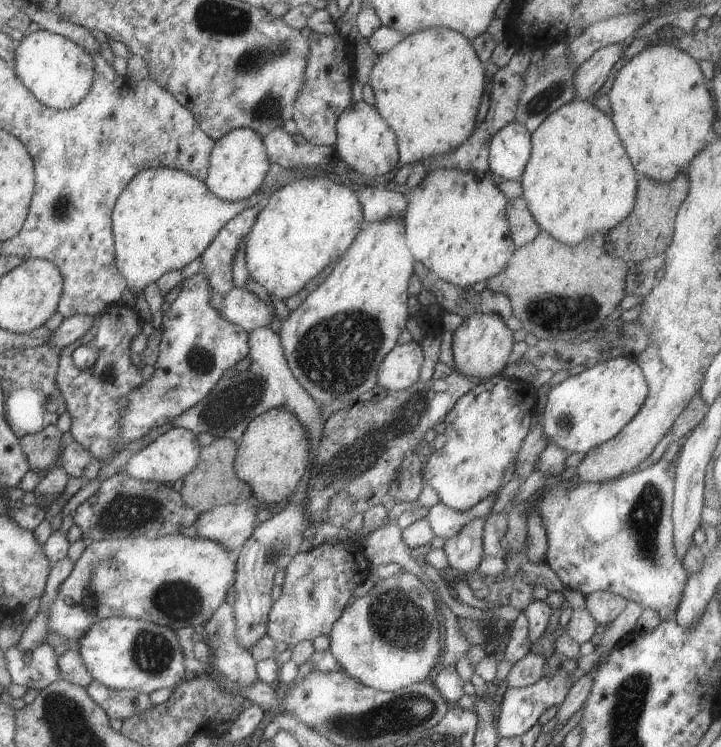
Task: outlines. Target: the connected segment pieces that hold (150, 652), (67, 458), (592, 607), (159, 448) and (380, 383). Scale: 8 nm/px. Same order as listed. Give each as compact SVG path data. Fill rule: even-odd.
M113 616L97 620L89 626L89 630L77 640L75 648L89 672L92 680L99 682L111 690L134 690L149 694L160 688L173 688L183 680L185 664L183 654L177 642L175 631L147 620L129 618L128 616Z
M71 442L63 446L58 465L68 476L83 477L90 481L96 478L102 461L93 458L81 444Z
M607 591L589 593L589 596L584 597L584 603L591 618L599 625L613 622L626 605L623 597Z
M170 428L167 432L157 436L153 442L145 445L127 460L122 472L129 478L137 480L151 480L159 483L175 482L177 478L183 478L190 473L199 460L200 445L195 438L195 433L184 428Z
M411 340L396 344L379 363L377 368L377 387L385 390L399 391L419 380L423 362L423 351L420 343Z

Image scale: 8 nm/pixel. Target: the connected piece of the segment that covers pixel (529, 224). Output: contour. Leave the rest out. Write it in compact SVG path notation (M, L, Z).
M522 196L507 200L505 216L507 216L507 222L509 222L511 240L516 248L533 240L539 234L540 228L537 226L537 222L533 220L533 216L531 216Z

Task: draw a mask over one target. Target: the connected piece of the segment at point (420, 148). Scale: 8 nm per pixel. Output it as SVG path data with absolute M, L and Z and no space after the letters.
M433 27L404 35L401 41L377 56L369 74L368 84L373 90L375 110L395 134L399 158L397 167L403 164L412 166L424 158L451 152L475 128L477 108L485 90L484 67L470 41L457 31Z

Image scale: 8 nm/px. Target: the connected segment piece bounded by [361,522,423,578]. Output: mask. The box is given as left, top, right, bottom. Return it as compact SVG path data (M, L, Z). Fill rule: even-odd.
M394 522L376 528L361 543L371 566L395 562L408 573L423 578L421 567L409 555L410 549L403 544L401 529Z

